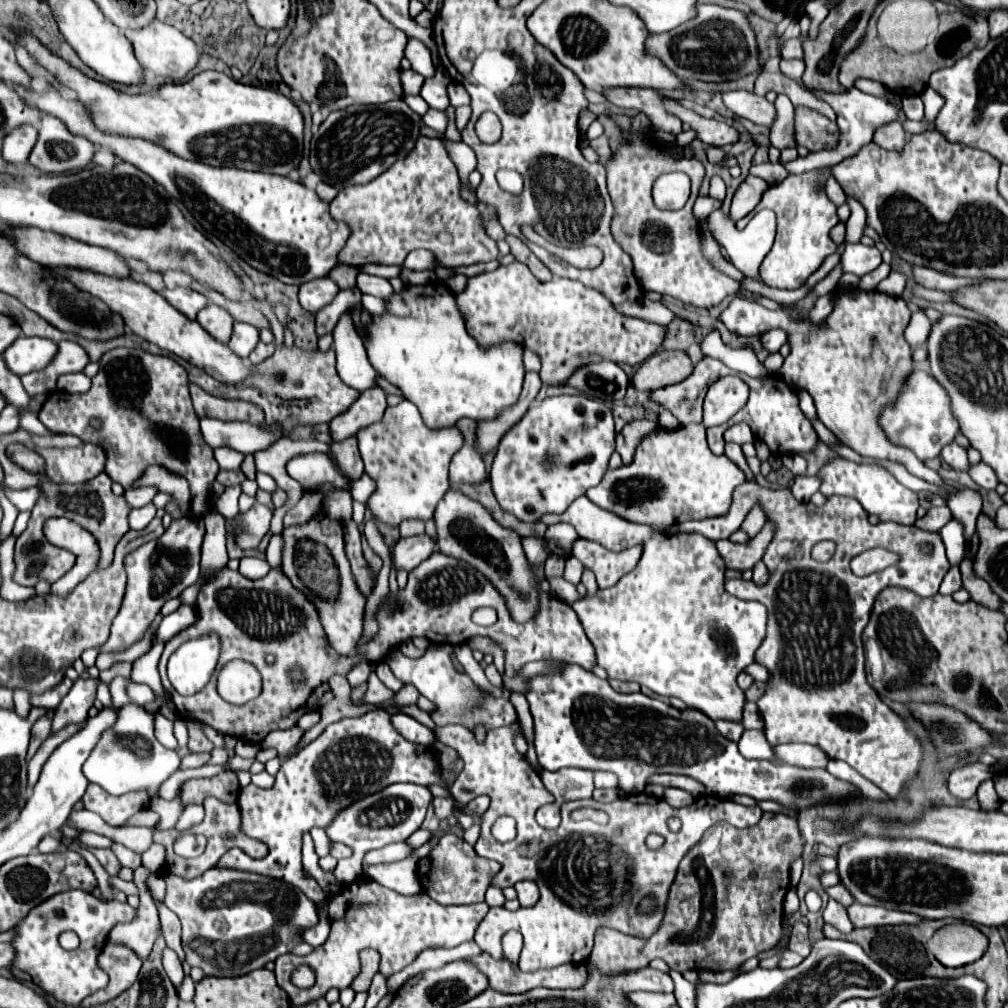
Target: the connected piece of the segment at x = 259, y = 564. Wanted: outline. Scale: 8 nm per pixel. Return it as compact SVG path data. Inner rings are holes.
M242 558L240 560L240 574L250 580L264 578L268 572L270 572L270 564L262 558Z

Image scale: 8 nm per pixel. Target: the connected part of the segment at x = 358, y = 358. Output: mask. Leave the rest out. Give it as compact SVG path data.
M342 314L334 332L334 350L336 350L336 368L338 376L358 392L366 392L368 388L378 386L376 370L368 362L364 344L356 334L354 322L350 314Z

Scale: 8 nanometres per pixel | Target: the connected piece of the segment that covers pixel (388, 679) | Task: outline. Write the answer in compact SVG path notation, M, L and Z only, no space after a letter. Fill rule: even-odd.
M380 662L380 664L376 666L376 674L378 674L378 678L380 678L390 690L394 690L394 692L398 692L398 690L404 686L404 682L398 680L398 678L392 674L392 670L390 670L390 666L388 666L386 662Z

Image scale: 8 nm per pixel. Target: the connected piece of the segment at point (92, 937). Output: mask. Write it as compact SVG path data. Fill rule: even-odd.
M70 890L56 894L36 908L28 912L24 922L16 928L18 936L12 942L16 946L16 960L14 968L20 968L32 976L32 982L40 986L46 994L54 996L58 1002L66 1006L78 1006L86 996L94 994L96 990L104 988L108 984L108 976L100 970L98 966L98 954L104 948L108 932L116 924L126 924L132 922L136 916L136 908L132 908L126 902L110 900L102 902L86 892L80 890ZM58 912L64 912L62 916ZM64 930L74 930L80 938L80 946L72 952L64 950L58 944L58 936Z

